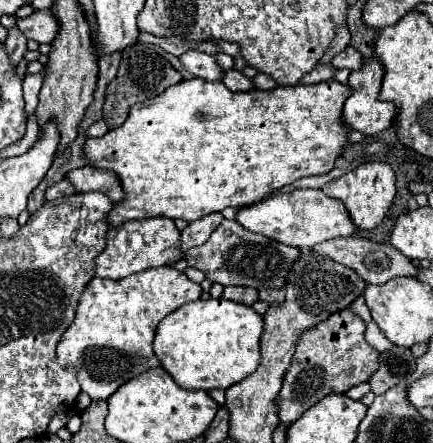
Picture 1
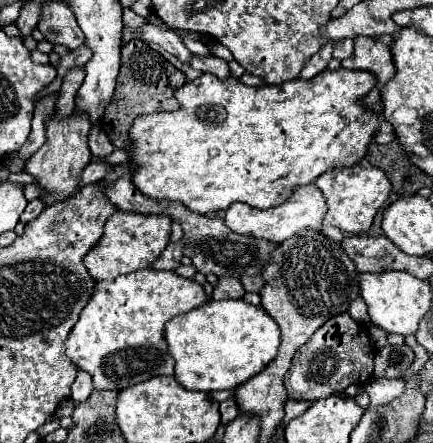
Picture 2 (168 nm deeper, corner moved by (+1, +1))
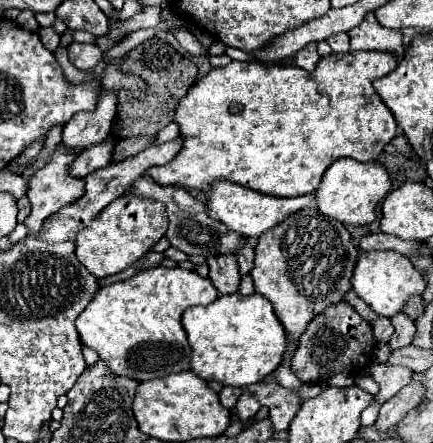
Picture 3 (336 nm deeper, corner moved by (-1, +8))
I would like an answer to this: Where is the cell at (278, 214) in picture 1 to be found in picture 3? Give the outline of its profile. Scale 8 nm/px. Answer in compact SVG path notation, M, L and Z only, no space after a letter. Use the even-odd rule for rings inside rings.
M218 182L218 184L214 184L214 192L208 194L206 200L208 200L206 206L208 206L210 216L224 222L230 230L234 230L246 238L258 238L264 232L278 226L280 222L284 222L290 214L312 206L312 202L316 200L316 194L304 194L304 196L296 196L296 198L276 198L276 196L266 196L266 194L260 194L250 188L230 184L230 182Z

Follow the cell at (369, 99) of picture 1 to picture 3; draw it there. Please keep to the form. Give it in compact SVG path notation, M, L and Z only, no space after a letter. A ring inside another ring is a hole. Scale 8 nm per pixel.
M368 14L360 26L348 32L350 36L350 52L358 50L376 50L394 54L398 60L404 56L402 34L398 30L384 28L374 14Z

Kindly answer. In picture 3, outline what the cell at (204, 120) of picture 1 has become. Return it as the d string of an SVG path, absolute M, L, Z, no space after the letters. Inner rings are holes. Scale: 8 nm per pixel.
M348 52L322 58L314 72L292 64L266 66L236 60L224 68L212 68L190 86L172 116L184 138L180 152L172 162L148 168L146 176L160 186L182 186L200 192L210 192L214 182L226 180L270 196L290 198L310 194L318 188L322 174L334 160L354 158L358 162L370 162L396 136L394 116L372 88L376 78L396 68L396 62L396 56L386 52Z

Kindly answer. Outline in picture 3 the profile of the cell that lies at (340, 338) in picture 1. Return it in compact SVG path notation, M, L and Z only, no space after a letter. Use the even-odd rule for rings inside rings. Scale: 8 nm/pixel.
M340 302L326 308L322 316L316 316L308 324L292 356L292 372L300 382L326 382L338 372L360 376L366 368L370 368L374 350L376 340L372 334L372 326L348 302Z

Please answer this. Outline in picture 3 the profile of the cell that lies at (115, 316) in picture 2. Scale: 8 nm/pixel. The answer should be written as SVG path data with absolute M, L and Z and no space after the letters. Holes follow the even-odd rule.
M148 268L128 280L102 286L86 310L76 320L76 330L84 346L98 352L100 360L116 376L138 382L166 374L184 372L190 366L190 346L180 316L190 306L208 306L218 298L218 290L208 278L184 268Z

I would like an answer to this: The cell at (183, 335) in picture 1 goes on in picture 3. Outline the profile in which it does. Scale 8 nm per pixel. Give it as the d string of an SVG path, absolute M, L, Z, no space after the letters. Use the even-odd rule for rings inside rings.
M228 294L228 296L218 296L208 306L192 306L182 314L182 326L184 326L184 332L186 332L188 344L192 348L190 370L206 382L216 380L224 386L250 386L250 384L256 384L280 366L284 350L286 350L284 328L278 322L276 314L272 312L270 300L266 300L260 294L252 294L252 296Z

